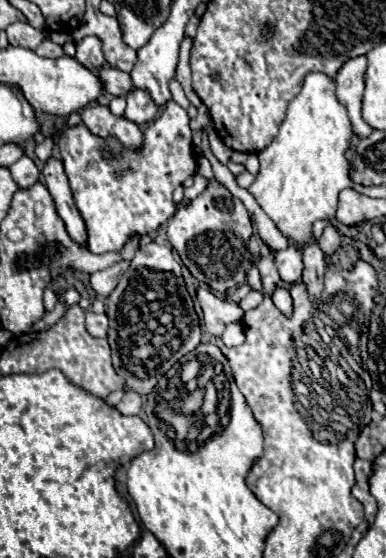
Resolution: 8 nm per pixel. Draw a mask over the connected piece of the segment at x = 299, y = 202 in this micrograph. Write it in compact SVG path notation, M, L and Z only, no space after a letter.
M308 73L302 85L302 91L290 101L286 117L280 125L278 139L258 153L260 159L260 171L256 173L256 181L248 187L248 191L254 195L258 205L264 209L264 213L274 221L278 231L288 237L290 241L298 245L308 245L312 237L312 225L318 219L330 219L336 213L338 205L338 193L344 187L352 187L352 181L348 179L348 161L344 157L344 151L350 147L352 139L352 127L350 119L344 111L344 105L338 103L334 93L334 81L328 79L324 73Z

